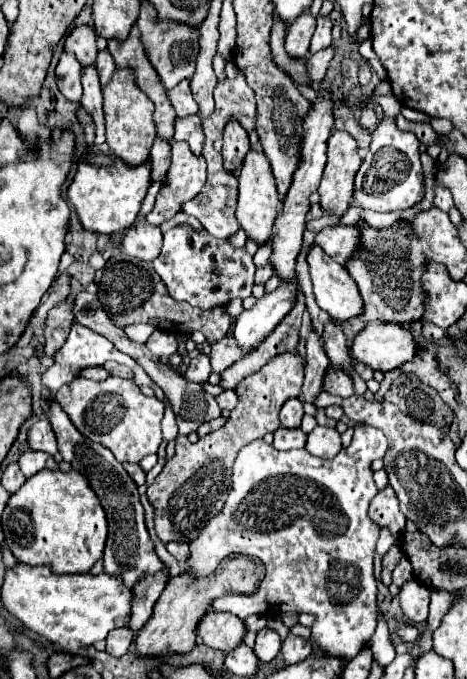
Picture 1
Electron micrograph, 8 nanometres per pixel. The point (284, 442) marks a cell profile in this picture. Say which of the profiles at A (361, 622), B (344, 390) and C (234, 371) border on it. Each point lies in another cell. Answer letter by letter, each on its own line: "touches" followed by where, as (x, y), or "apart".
A: touches (286, 450)
B: apart
C: apart

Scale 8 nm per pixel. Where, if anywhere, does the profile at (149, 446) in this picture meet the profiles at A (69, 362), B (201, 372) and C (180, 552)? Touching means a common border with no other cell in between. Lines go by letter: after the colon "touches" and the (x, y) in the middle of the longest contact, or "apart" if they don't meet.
A: touches (65, 384)
B: apart
C: apart

